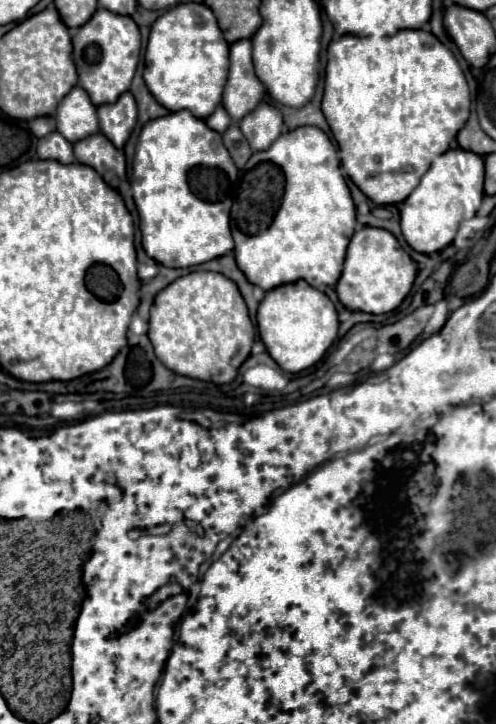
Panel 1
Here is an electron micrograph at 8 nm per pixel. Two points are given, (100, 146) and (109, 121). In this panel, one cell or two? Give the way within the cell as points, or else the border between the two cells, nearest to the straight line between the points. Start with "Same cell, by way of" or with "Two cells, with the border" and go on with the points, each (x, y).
Two cells, with the border (99, 132), (102, 132), (104, 135), (106, 135), (106, 137), (110, 139), (110, 141), (114, 144), (114, 147), (123, 150)

